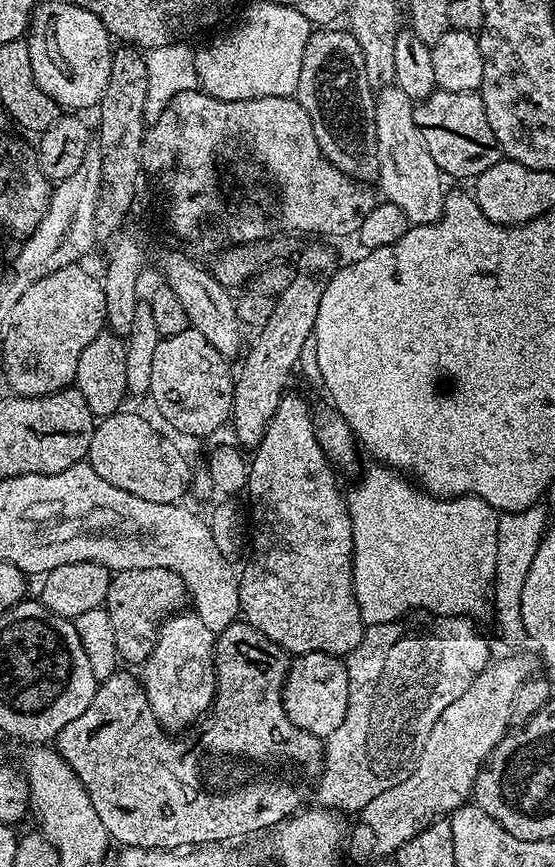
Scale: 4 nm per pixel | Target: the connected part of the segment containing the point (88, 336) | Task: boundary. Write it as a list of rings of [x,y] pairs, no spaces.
[[[80,264],[62,266],[62,270],[54,270],[54,274],[46,274],[38,278],[16,300],[14,310],[8,319],[8,333],[2,337],[4,344],[4,380],[17,396],[49,396],[62,392],[75,381],[78,370],[78,358],[82,358],[82,350],[98,338],[98,334],[106,328],[106,294],[104,285],[96,280]]]

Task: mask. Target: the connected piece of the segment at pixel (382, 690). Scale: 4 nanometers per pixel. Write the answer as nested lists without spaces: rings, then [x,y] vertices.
[[[420,610],[407,618],[401,618],[389,624],[371,625],[365,631],[362,642],[346,657],[348,666],[346,718],[342,722],[342,726],[338,726],[338,730],[334,730],[334,734],[330,734],[324,740],[324,774],[318,781],[318,792],[324,795],[324,800],[328,803],[325,805],[334,806],[335,811],[340,814],[345,814],[344,812],[356,814],[371,800],[378,798],[378,794],[382,794],[382,790],[390,790],[390,786],[398,786],[398,782],[410,778],[410,774],[426,746],[426,738],[430,738],[430,730],[434,730],[434,722],[438,722],[438,718],[442,718],[442,710],[446,710],[446,706],[450,706],[450,702],[454,702],[454,698],[462,698],[462,694],[466,694],[466,690],[470,690],[470,682],[474,682],[474,678],[478,678],[480,671],[490,663],[488,640],[484,636],[479,636],[472,624],[475,623],[463,616],[438,616]]]

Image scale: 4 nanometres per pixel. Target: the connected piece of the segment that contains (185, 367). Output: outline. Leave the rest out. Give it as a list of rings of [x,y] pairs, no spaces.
[[[190,326],[182,330],[182,334],[161,338],[158,350],[154,350],[154,367],[150,370],[150,400],[156,403],[161,418],[184,436],[212,437],[214,430],[229,423],[232,414],[234,368],[228,364],[231,364],[229,357],[216,350],[197,328]]]

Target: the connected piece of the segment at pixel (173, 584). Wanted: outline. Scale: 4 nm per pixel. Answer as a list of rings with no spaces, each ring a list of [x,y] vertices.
[[[126,570],[117,572],[110,582],[106,607],[110,622],[114,622],[114,642],[125,661],[139,665],[154,650],[160,626],[169,616],[179,613],[184,603],[189,603],[188,585],[174,570]]]

